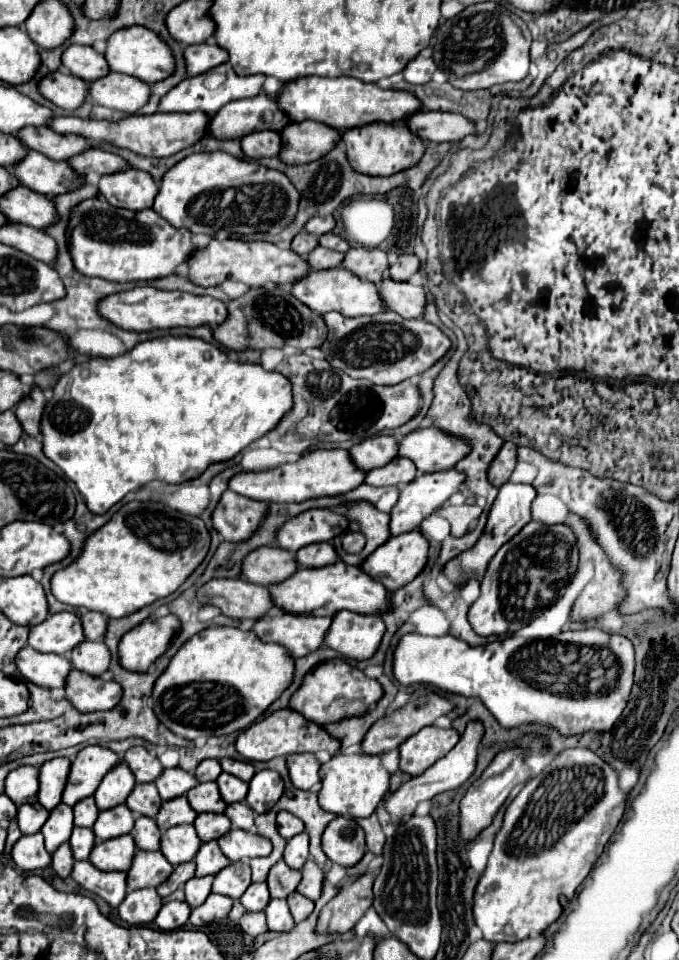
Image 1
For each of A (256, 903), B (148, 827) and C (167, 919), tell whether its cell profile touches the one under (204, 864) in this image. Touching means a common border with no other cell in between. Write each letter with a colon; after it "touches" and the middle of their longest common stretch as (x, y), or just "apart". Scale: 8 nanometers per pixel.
A: apart
B: apart
C: apart

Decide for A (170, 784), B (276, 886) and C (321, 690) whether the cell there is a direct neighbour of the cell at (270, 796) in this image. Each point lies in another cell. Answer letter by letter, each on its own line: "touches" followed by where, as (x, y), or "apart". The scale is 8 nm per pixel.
A: apart
B: apart
C: apart

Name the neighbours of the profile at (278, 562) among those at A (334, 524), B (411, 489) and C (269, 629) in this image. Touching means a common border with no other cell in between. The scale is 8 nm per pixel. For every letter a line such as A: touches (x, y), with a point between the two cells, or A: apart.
A: touches (286, 549)
B: apart
C: apart

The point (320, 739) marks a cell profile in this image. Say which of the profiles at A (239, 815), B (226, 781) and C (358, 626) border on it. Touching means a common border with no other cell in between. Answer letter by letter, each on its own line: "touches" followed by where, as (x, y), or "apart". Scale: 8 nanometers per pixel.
A: apart
B: apart
C: apart

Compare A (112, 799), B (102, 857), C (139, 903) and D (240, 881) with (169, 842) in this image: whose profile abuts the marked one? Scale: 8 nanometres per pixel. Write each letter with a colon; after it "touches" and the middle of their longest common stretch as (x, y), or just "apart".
A: apart
B: apart
C: apart
D: apart

